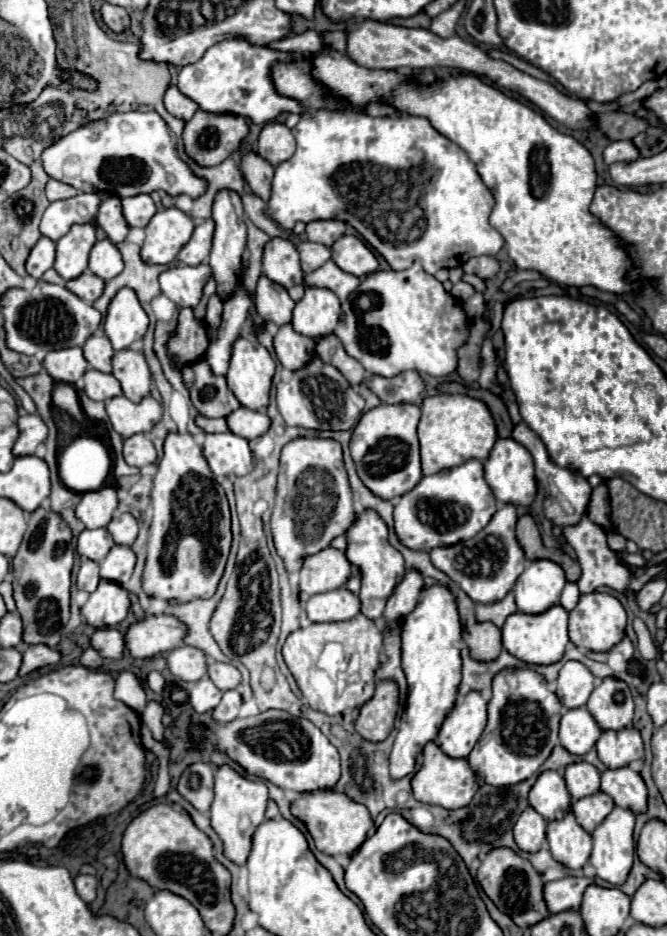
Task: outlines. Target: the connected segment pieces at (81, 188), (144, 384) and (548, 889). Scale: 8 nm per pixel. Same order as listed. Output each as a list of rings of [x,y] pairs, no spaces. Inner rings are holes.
[[[124,112],[106,120],[80,126],[44,150],[42,162],[50,178],[74,186],[78,192],[106,192],[118,198],[152,194],[162,190],[170,196],[186,194],[200,198],[208,184],[180,160],[174,134],[156,112]]]
[[[120,350],[114,354],[114,378],[122,384],[124,396],[132,402],[140,402],[150,394],[150,384],[152,384],[152,374],[150,368],[144,360],[142,352],[134,350]]]
[[[566,876],[554,882],[548,882],[544,886],[544,900],[550,908],[550,912],[566,912],[566,910],[578,910],[582,902],[584,890],[594,884],[592,878],[576,878],[576,876]]]

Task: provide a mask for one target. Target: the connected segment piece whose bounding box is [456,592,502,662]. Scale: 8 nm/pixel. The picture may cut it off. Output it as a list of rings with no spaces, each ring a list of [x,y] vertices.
[[[456,594],[460,620],[464,626],[464,642],[470,650],[470,656],[478,662],[492,662],[502,652],[502,636],[500,630],[492,622],[478,624],[474,618],[474,602],[464,594]]]

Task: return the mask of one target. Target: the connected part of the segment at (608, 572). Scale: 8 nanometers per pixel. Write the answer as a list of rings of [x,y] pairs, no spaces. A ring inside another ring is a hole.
[[[584,516],[578,526],[568,526],[564,528],[564,536],[568,540],[568,544],[574,548],[576,556],[578,556],[578,564],[582,566],[582,576],[578,580],[578,588],[580,588],[580,594],[586,594],[586,592],[594,592],[598,586],[610,586],[618,592],[626,592],[628,590],[628,582],[632,578],[632,572],[628,570],[626,564],[620,562],[618,554],[614,550],[608,548],[606,544],[606,534],[604,530],[590,522],[588,516]]]

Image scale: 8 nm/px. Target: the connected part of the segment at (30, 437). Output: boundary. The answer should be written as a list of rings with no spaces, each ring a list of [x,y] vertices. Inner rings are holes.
[[[22,414],[18,418],[20,436],[14,444],[14,456],[28,456],[34,454],[36,446],[42,444],[48,436],[48,428],[38,414]]]

